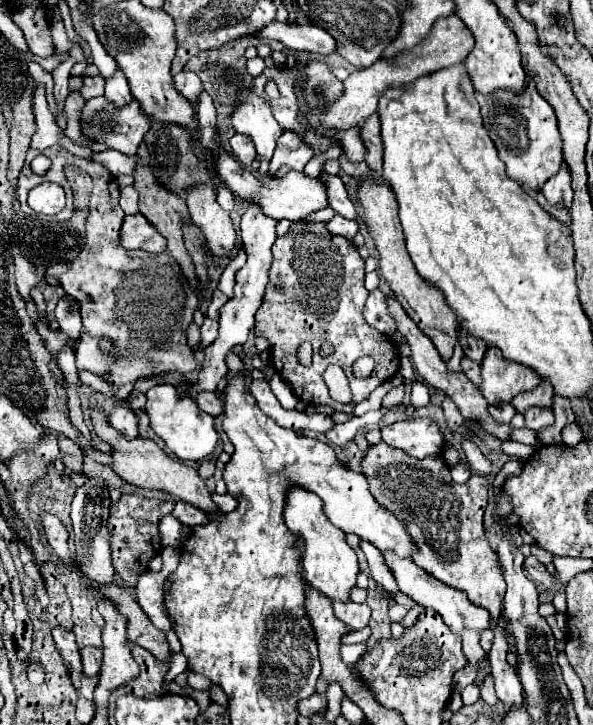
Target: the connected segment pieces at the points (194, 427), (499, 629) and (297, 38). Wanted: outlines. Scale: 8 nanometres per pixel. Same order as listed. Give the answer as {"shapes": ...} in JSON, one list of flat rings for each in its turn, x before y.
{"shapes":[[[160,384,150,388,146,396,148,396,146,412,150,416,154,432,166,442,166,446,180,460,204,460,206,456,212,456,218,444,218,432,214,430,214,420,212,416,204,414,188,394,180,394,170,384]],[[504,616,498,618,498,622,492,624,492,630,494,630,494,644,488,652,488,658,490,658,490,672,496,682,496,696,508,706,522,706,524,702,522,684,516,676,516,670,506,660,510,650,510,644,506,640,508,636,506,618]],[[272,22,268,24,264,30,260,30,256,34,258,38,272,38,272,40,280,40,284,42,290,50,306,50,312,54,334,54,336,52,336,42,334,38,320,26,308,24,308,26,300,26,300,24,280,24,280,22]]]}

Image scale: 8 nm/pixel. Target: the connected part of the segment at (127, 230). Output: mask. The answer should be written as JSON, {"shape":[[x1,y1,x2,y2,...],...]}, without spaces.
{"shape":[[142,214,124,218,120,240,126,250,144,250,148,254,166,252,166,238,162,238,162,234,158,234,158,230]]}

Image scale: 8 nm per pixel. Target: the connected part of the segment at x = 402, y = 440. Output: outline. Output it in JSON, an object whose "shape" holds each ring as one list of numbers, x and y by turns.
{"shape":[[408,418,408,420,400,420,394,424,384,426,382,430,382,440,398,450,404,450,408,456,414,456,418,460,422,460,424,456,432,456,442,452,442,444,444,444,444,436,440,432,440,428,430,420,430,418]]}

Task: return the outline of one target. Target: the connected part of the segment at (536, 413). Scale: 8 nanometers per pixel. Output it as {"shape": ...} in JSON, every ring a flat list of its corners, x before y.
{"shape":[[532,406,530,410,526,410,524,418,526,418,526,428,532,428,532,430,540,430,540,428,550,426,554,422,552,410,538,408,538,406]]}

